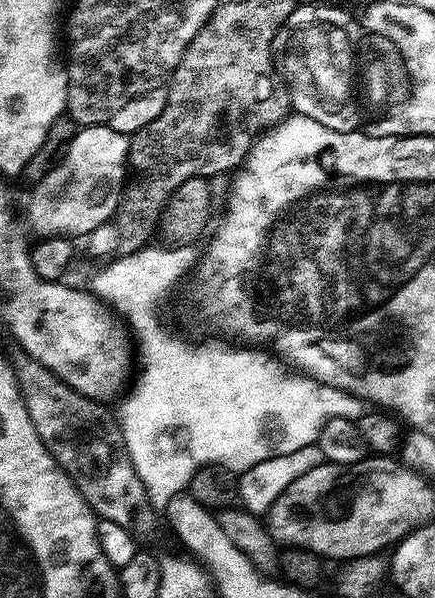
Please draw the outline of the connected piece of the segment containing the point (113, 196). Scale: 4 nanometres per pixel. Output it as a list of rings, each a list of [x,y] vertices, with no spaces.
[[[109,126],[77,129],[74,140],[52,171],[31,187],[28,222],[41,239],[87,236],[105,222],[113,221],[126,185],[129,135]]]

